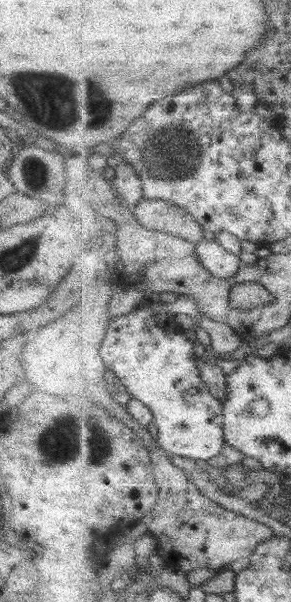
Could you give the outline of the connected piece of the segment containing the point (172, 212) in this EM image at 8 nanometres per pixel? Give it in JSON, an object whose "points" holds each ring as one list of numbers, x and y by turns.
{"points":[[146,199,140,201,134,208,136,219,150,230,175,234,187,238,190,242,202,242,204,232,202,227,186,209,172,201,162,199]]}

